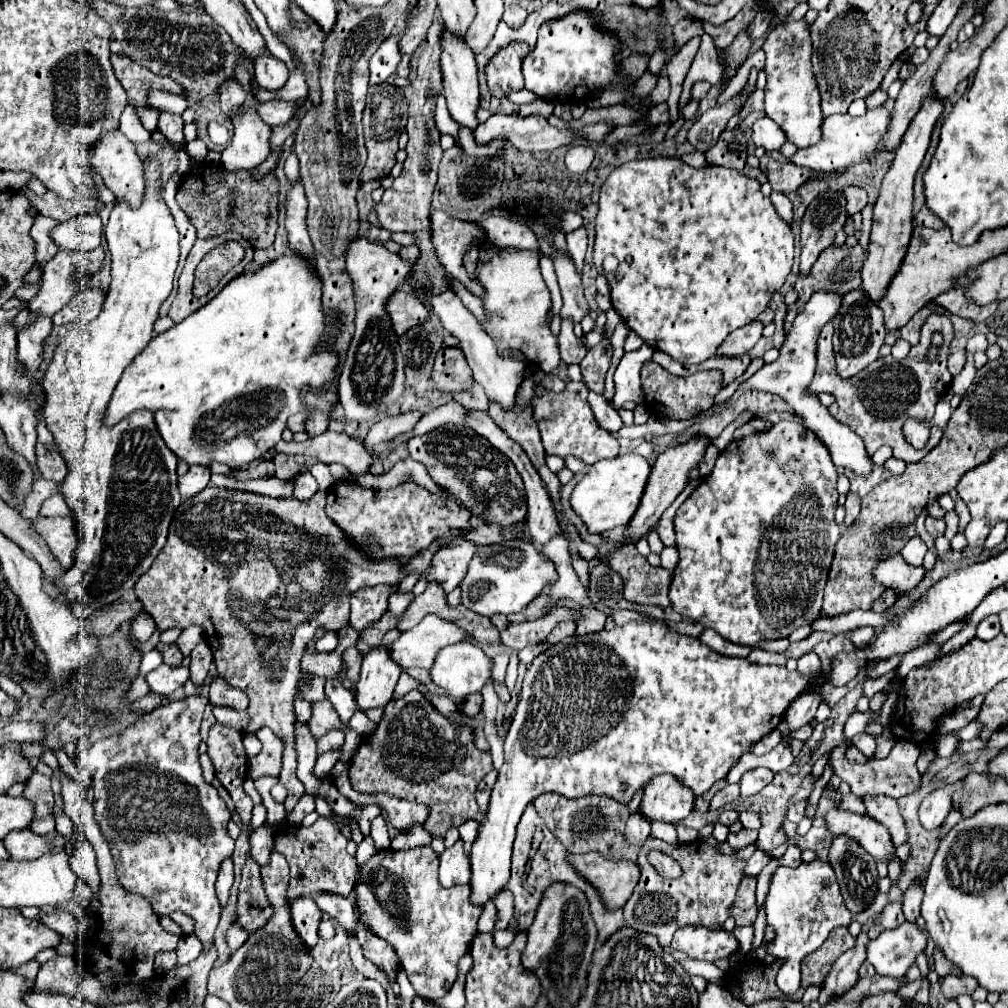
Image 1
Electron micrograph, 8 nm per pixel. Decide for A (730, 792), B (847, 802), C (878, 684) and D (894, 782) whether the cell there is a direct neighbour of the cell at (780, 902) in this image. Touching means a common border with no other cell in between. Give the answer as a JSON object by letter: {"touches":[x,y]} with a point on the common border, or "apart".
{"A":"apart","B":"apart","C":"apart","D":"apart"}

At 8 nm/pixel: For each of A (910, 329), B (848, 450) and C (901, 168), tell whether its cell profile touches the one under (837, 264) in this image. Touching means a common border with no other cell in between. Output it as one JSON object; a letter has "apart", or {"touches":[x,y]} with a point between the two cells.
{"A":"apart","B":{"touches":[815,292]},"C":{"touches":[860,270]}}

